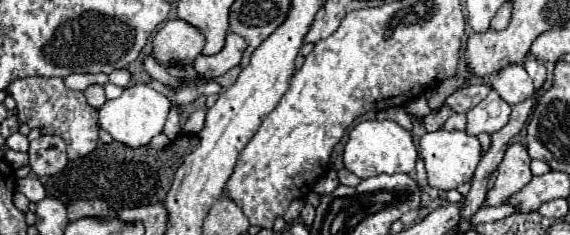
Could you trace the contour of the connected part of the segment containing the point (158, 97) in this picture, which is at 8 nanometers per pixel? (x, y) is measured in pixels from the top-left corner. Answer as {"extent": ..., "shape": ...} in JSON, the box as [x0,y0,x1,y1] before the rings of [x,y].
{"extent":[99,84,171,148],"shape":[[[135,84],[135,86],[125,88],[125,92],[119,98],[105,102],[105,106],[99,110],[99,126],[105,132],[109,132],[113,140],[129,148],[141,148],[149,144],[149,140],[163,130],[169,108],[171,108],[171,102],[167,96],[163,96],[161,92],[153,90],[147,84]]]}

